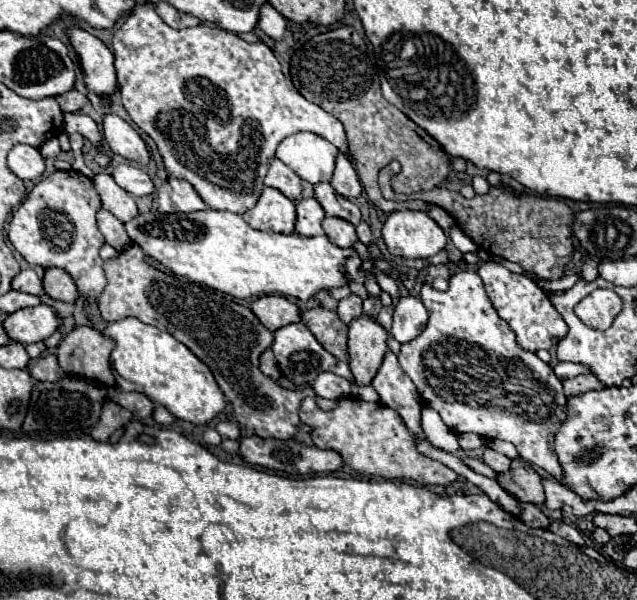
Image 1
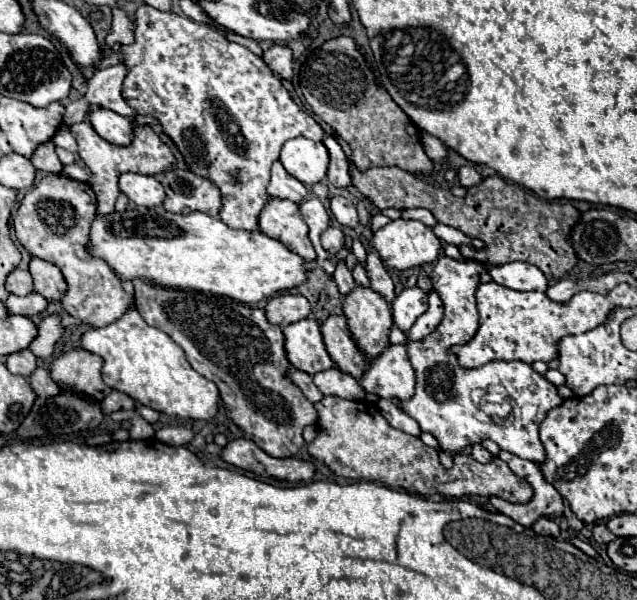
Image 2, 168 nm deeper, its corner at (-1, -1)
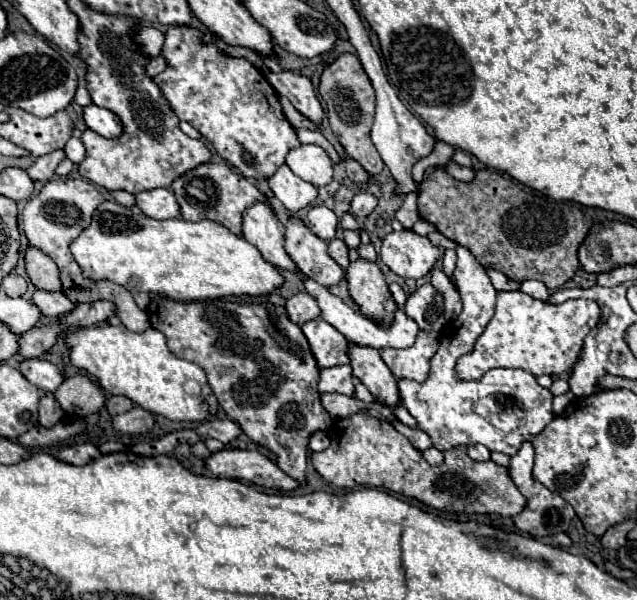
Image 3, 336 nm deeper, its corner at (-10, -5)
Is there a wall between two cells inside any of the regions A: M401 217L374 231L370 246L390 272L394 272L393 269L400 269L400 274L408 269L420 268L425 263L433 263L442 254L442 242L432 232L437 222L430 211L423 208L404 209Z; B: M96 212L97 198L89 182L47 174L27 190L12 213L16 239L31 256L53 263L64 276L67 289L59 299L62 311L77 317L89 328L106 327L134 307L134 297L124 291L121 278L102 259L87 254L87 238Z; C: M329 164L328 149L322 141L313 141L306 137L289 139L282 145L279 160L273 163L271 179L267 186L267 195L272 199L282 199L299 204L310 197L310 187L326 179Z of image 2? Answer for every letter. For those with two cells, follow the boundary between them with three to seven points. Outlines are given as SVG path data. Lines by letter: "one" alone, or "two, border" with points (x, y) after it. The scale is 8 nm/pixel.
A: two, border (401, 218), (419, 220), (431, 229)
B: one
C: two, border (279, 159), (279, 162), (293, 176), (309, 187)

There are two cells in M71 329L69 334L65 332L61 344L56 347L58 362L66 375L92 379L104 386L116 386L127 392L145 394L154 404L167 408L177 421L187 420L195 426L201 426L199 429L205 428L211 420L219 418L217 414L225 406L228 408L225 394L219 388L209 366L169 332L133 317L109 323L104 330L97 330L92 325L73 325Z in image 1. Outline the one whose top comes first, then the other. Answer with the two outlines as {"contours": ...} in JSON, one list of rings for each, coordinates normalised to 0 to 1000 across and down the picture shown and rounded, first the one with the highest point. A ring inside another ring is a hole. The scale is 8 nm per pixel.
{"contours":[[[[209,528],[171,538],[160,553],[182,572],[173,605],[181,625],[181,643],[187,648],[228,657],[242,673],[262,680],[278,702],[294,700],[306,710],[316,710],[312,715],[344,697],[341,690],[353,677],[358,680],[353,657],[328,610],[265,553]]],[[[144,542],[111,543],[111,553],[102,553],[96,573],[89,580],[89,598],[104,625],[116,625],[144,632],[163,643],[179,645],[182,642],[179,618],[173,605],[174,587],[182,572],[177,563],[165,560],[160,550],[146,547]]]]}

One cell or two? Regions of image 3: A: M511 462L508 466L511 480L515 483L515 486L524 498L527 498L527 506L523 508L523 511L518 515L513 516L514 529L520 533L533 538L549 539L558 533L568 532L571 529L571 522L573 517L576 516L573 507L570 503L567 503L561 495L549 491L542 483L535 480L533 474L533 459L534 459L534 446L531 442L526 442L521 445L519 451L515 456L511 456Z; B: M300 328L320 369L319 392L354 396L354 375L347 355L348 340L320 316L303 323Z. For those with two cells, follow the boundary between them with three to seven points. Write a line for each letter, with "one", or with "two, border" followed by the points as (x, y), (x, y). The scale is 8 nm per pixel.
A: one
B: two, border (347, 364), (336, 364), (320, 370)

